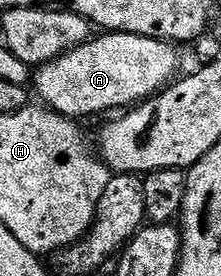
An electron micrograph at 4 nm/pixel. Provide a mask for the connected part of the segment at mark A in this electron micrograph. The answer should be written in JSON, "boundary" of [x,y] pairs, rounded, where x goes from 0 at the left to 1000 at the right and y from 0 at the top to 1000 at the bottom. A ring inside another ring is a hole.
{"boundary":[[[448,120],[412,134],[367,167],[267,199],[217,225],[186,257],[190,283],[208,293],[204,380],[244,409],[339,435],[376,435],[403,413],[462,413],[475,399],[534,399],[638,377],[665,355],[751,322],[792,293],[805,254],[805,196],[783,163],[729,152],[701,138],[656,138],[611,123]]]}

